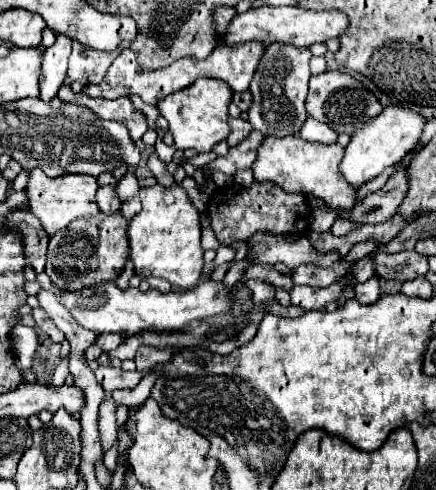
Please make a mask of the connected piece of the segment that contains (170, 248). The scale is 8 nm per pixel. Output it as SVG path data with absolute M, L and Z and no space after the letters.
M155 184L155 186L149 186L149 188L141 188L139 198L141 198L143 210L129 220L129 228L127 228L129 260L133 262L135 274L139 274L143 278L149 278L149 276L165 278L173 288L179 288L179 290L195 288L195 284L201 276L201 270L203 270L201 222L199 222L199 214L195 210L195 206L191 204L187 192L177 184L173 184L171 188L163 188L163 186Z

